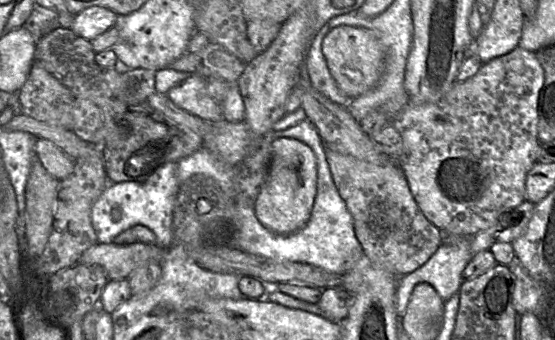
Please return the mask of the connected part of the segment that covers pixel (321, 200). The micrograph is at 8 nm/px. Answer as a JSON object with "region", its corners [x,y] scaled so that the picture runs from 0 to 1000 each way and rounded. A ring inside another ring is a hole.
{"region":[[[553,347],[541,362],[486,388],[492,412],[503,403],[521,403],[555,426],[571,482],[571,559],[559,644],[541,676],[505,691],[490,682],[463,644],[450,591],[432,594],[432,621],[422,632],[423,703],[422,726],[449,747],[474,753],[494,768],[523,768],[553,774],[596,803],[623,803],[631,797],[656,753],[654,729],[645,709],[636,641],[625,615],[602,541],[595,488],[587,468],[586,424],[568,368]]]}

